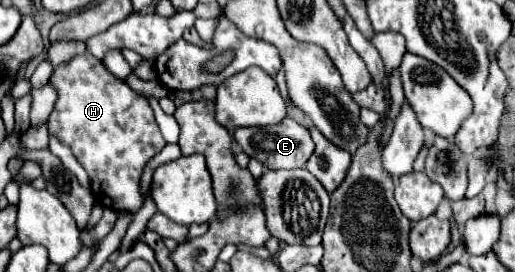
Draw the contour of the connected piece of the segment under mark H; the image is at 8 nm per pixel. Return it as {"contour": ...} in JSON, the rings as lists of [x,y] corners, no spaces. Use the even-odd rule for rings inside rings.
{"contour":[[[89,53],[57,67],[51,75],[51,85],[57,89],[59,99],[49,117],[49,133],[55,133],[73,149],[73,155],[91,179],[95,199],[103,207],[119,213],[137,213],[145,203],[141,195],[141,173],[147,161],[165,145],[147,99],[109,73]]]}

